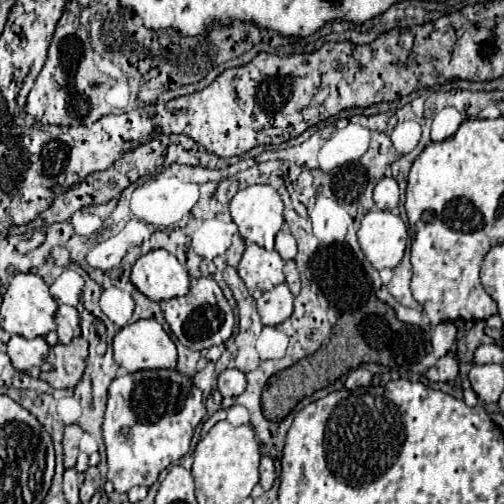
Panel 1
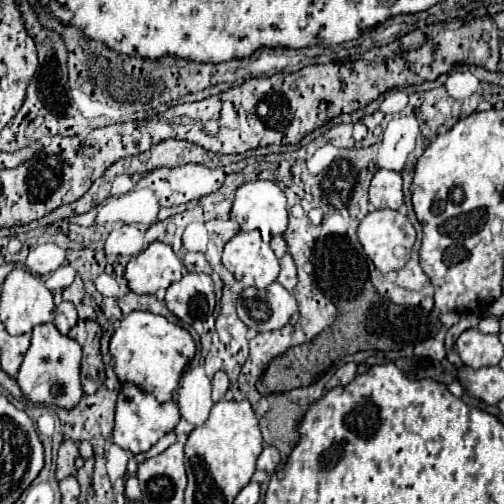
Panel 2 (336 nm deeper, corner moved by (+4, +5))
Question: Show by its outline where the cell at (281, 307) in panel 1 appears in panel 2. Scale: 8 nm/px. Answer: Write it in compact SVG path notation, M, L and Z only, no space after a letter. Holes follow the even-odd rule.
M277 281L267 289L247 287L237 297L237 315L253 331L273 331L285 327L295 309L295 295Z

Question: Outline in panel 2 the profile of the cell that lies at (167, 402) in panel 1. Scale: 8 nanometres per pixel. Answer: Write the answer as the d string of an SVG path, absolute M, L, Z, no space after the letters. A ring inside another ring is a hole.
M123 385L117 397L117 411L115 411L115 431L113 443L123 447L131 453L145 453L149 451L165 433L173 431L179 421L179 407L177 403L157 403L157 399L135 385Z

